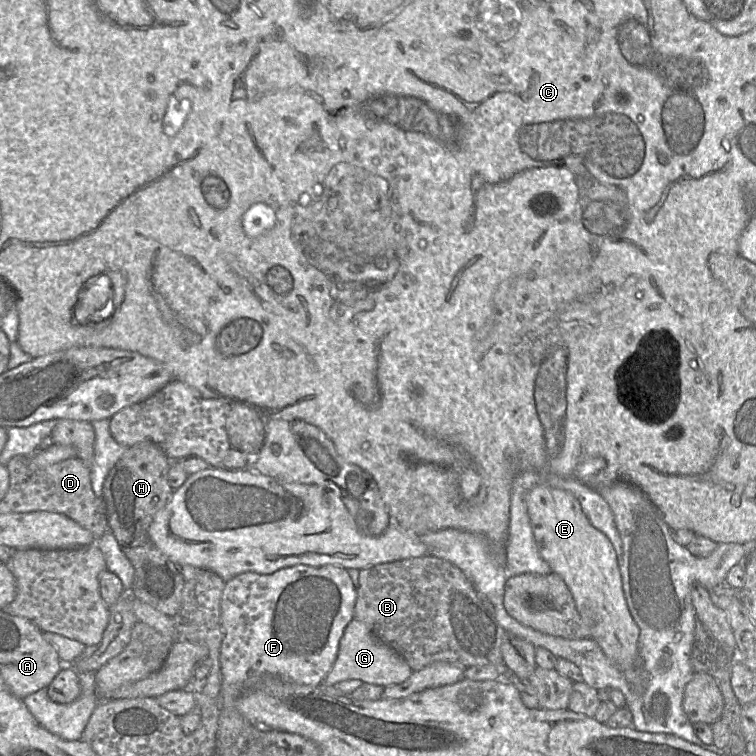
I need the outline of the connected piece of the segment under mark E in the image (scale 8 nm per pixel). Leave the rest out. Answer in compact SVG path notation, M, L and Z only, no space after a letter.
M541 482L527 492L525 500L541 557L568 586L579 614L591 631L591 638L624 674L633 691L642 695L649 682L649 673L639 653L640 628L627 605L612 543L592 526L579 500L569 491Z

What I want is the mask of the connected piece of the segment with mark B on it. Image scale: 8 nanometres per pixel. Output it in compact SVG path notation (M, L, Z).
M431 555L398 560L388 563L381 563L368 568L360 569L359 580L357 585L357 596L354 607L354 618L362 621L371 632L379 637L383 642L399 653L413 671L419 670L433 662L445 661L454 664L460 664L465 667L479 665L494 665L498 672L497 680L500 682L510 682L507 680L507 671L510 670L504 663L501 654L501 644L505 635L505 630L499 624L495 617L495 608L491 601L481 595L465 576L465 574L454 564L447 560L437 558Z

